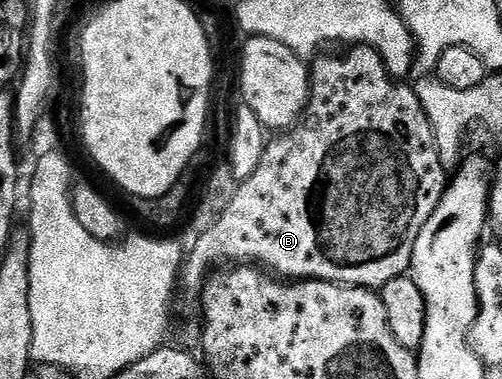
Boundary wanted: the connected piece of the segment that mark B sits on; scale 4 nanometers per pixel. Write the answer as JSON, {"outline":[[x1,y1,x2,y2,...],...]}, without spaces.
{"outline":[[353,46,348,49,346,56,325,56,321,54,312,61,309,73,309,103,306,104,300,120,292,128,282,131,268,141,263,150,263,158,259,158,259,166,251,178,240,181,235,196,228,203,222,216,215,222,213,228,200,233,196,237,193,249,188,249,181,266,179,277,183,288,193,295,200,297,201,289,206,280,214,271,216,260,229,260,225,262,252,262,270,273,281,278,295,280,329,280,333,284,354,284,357,288,380,290,391,278,399,278,409,272,409,263,415,250,415,242,419,238,419,230,431,218,435,206,439,206,441,196,447,187,445,164,441,161,442,149,438,148,433,137,433,127,419,102,416,91,409,88,400,79,390,76,385,69,381,55,374,48]]}

